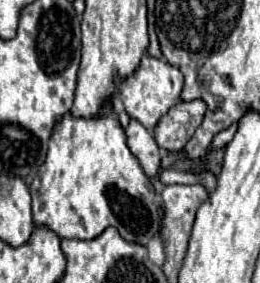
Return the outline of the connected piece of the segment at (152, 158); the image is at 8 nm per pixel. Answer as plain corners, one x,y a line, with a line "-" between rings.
130,119
126,127
126,145
140,161
140,167
148,177
154,177
160,169
160,149
154,141
154,135
136,119

